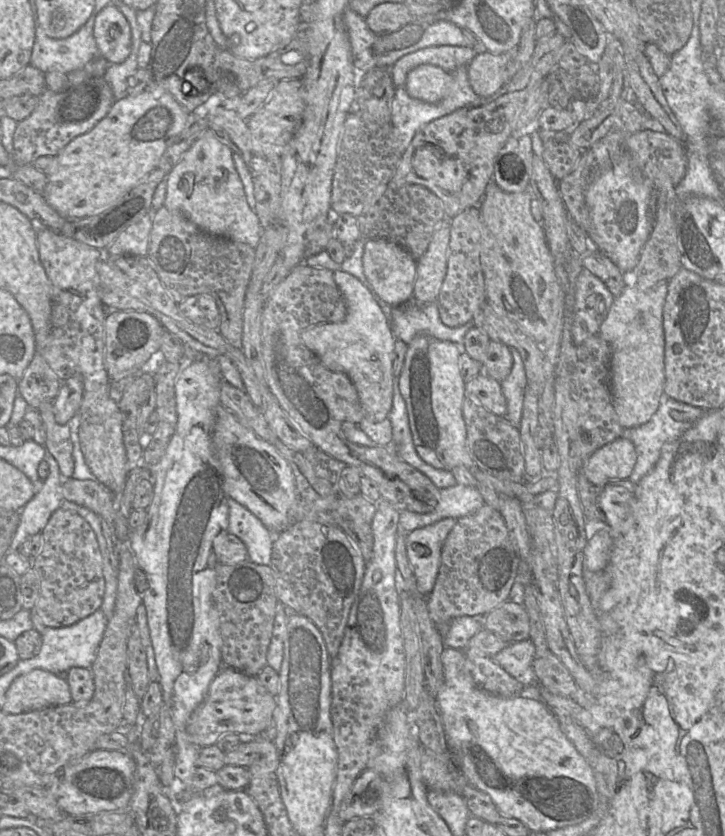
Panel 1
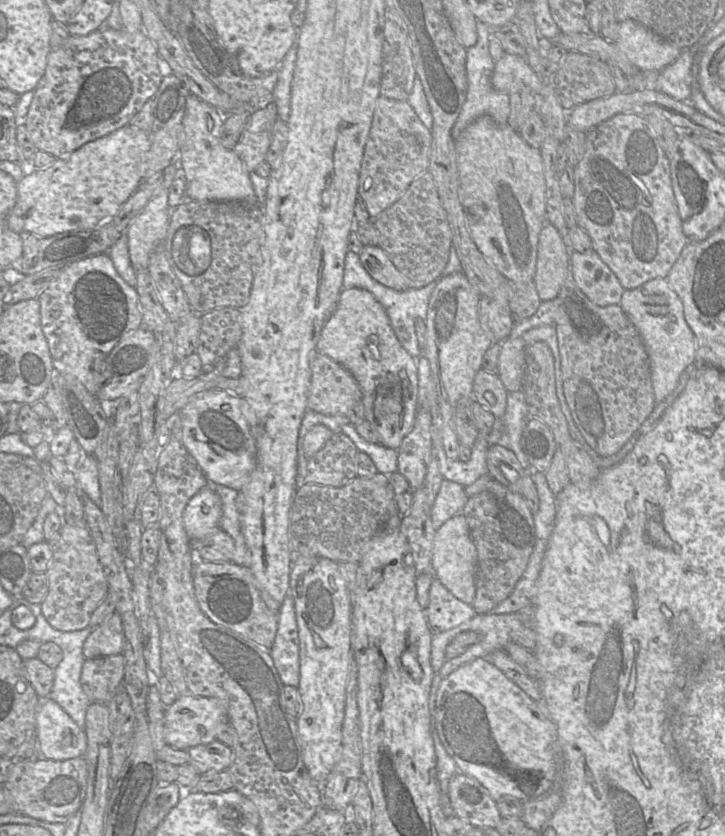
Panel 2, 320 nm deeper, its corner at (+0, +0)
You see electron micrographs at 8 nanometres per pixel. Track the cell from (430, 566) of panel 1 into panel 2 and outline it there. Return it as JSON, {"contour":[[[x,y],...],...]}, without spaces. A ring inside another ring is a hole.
{"contour":[[[464,515],[453,516],[436,530],[431,556],[432,573],[457,599],[467,604],[472,604],[475,599],[477,561],[477,550]]]}

